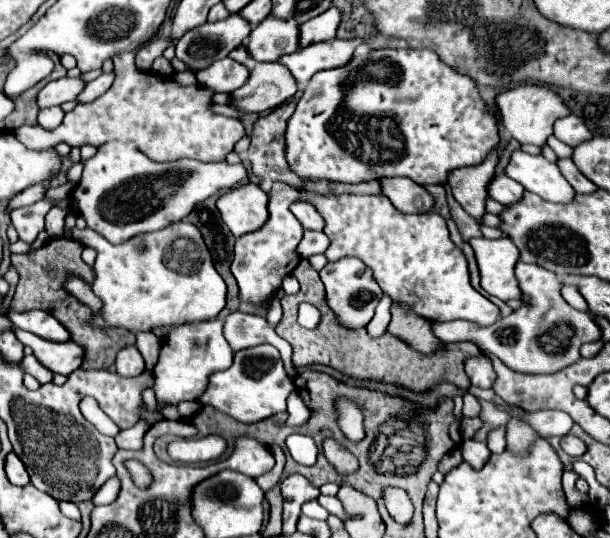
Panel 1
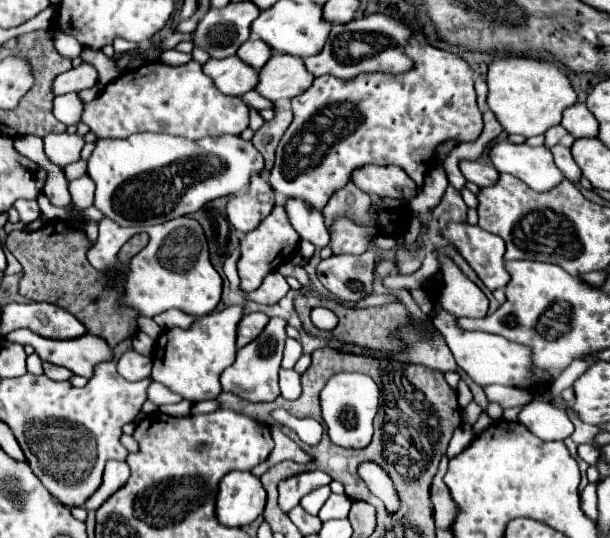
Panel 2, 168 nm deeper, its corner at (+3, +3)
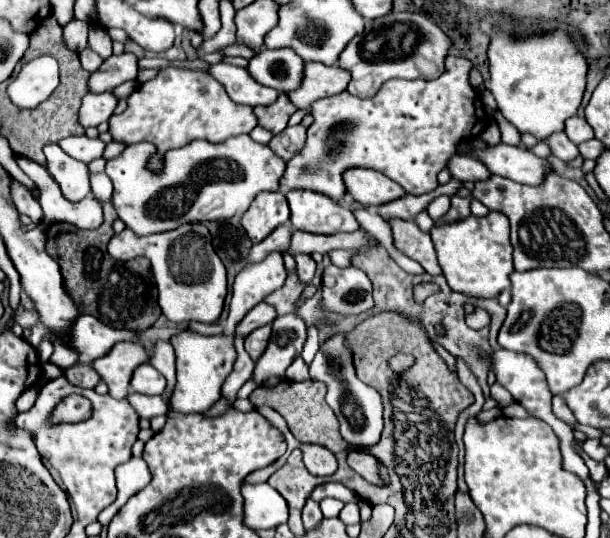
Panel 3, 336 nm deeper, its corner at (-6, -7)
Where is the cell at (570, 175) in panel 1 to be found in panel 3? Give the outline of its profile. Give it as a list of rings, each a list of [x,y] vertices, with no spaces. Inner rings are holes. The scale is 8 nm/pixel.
[[[560,131],[558,135],[550,135],[546,139],[552,155],[556,155],[558,159],[576,159],[578,157],[578,147],[564,135],[564,131]]]

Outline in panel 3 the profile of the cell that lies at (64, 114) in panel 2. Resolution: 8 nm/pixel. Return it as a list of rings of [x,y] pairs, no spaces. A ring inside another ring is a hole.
[[[104,91],[104,93],[88,93],[82,99],[82,107],[80,107],[80,123],[84,127],[92,127],[92,125],[100,125],[102,121],[108,121],[112,111],[118,105],[118,97],[112,91]]]

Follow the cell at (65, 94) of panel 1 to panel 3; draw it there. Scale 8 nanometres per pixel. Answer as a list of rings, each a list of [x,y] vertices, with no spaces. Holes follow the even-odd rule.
[[[120,53],[120,55],[112,55],[108,57],[98,71],[92,73],[88,87],[92,93],[102,93],[102,91],[110,91],[114,87],[118,87],[124,81],[136,79],[138,73],[138,59],[134,53]]]

